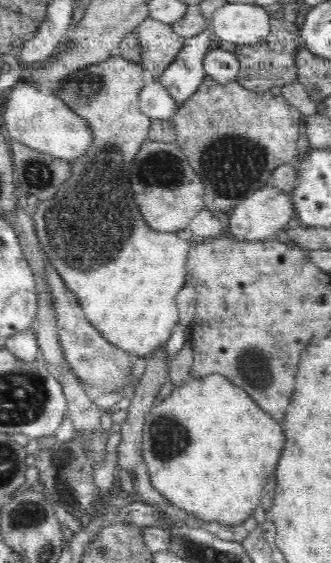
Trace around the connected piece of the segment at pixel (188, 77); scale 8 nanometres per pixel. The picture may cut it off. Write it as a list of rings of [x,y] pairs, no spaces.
[[[211,28],[199,32],[187,40],[181,49],[180,56],[172,62],[158,81],[165,86],[173,100],[177,102],[176,108],[181,106],[190,96],[193,96],[206,77],[203,60],[207,51],[215,44]]]

